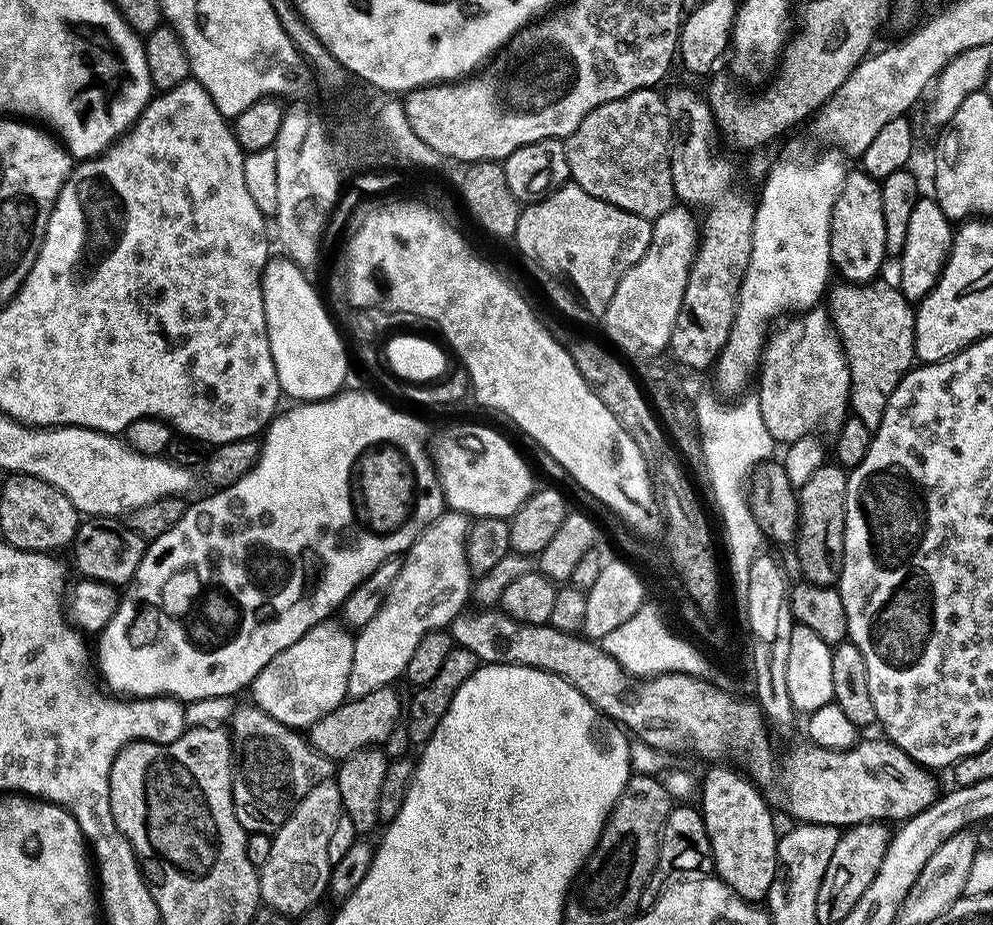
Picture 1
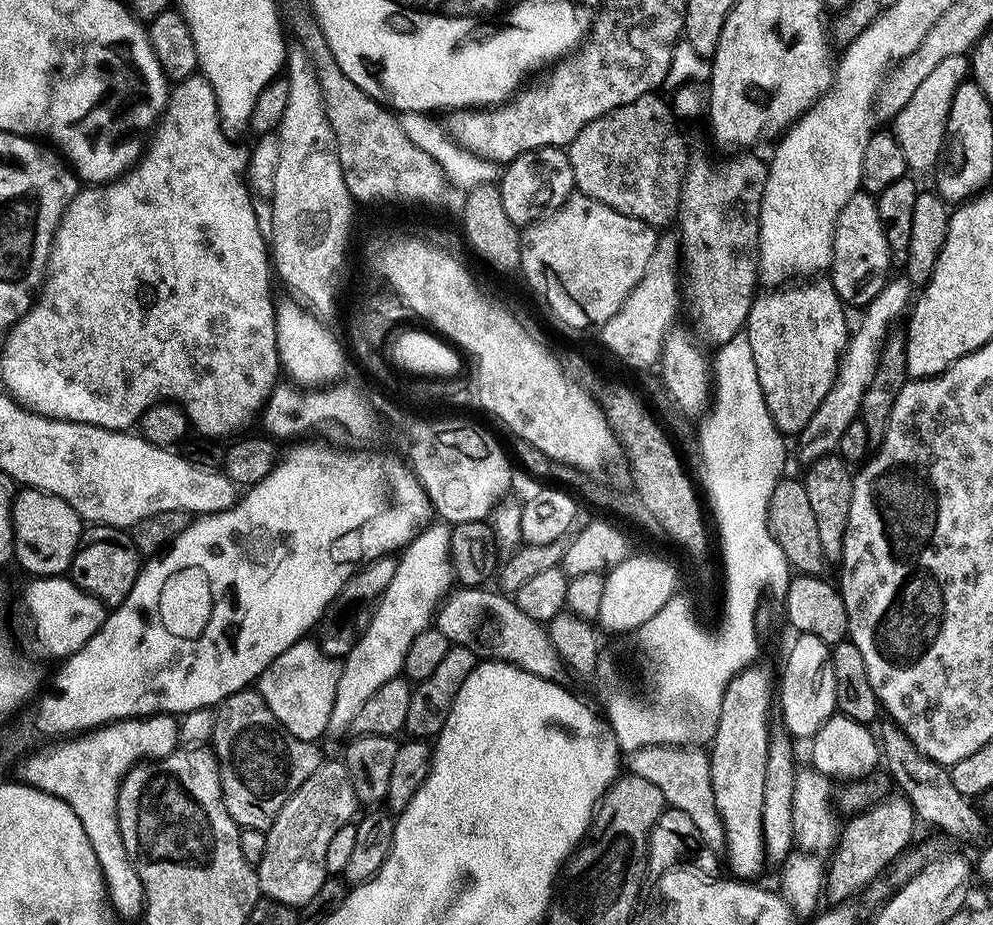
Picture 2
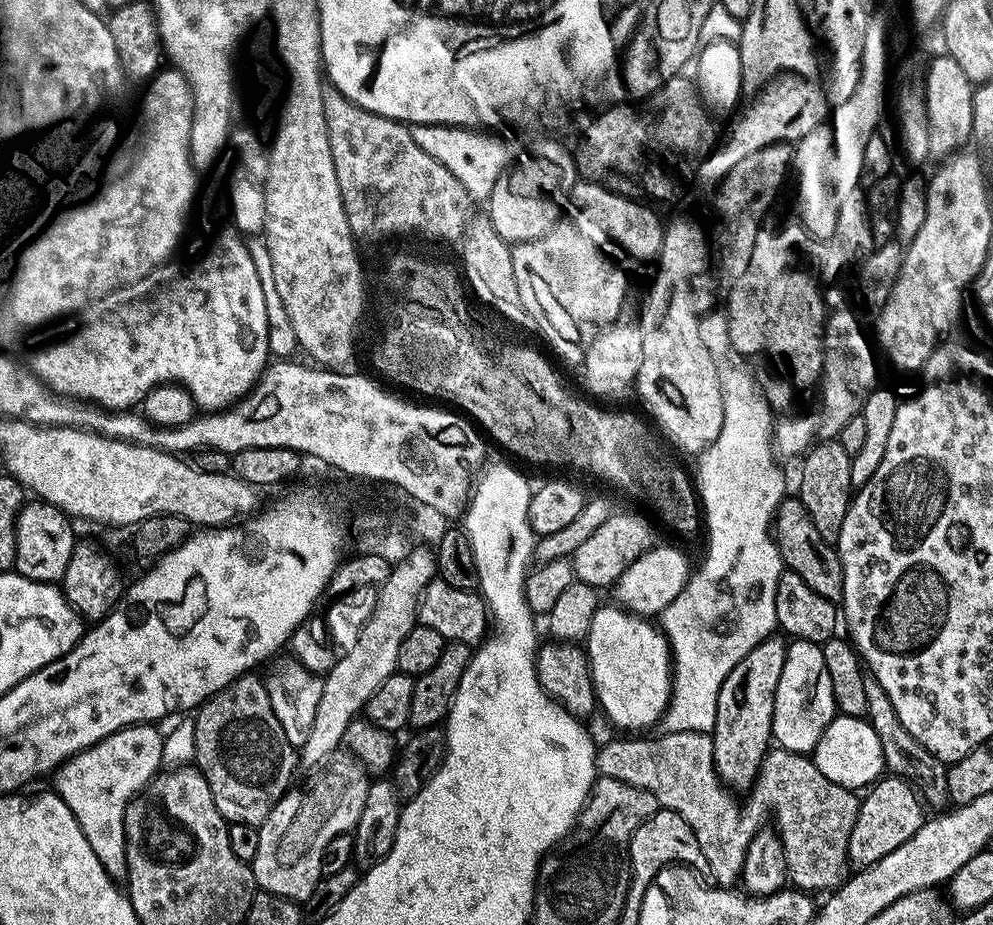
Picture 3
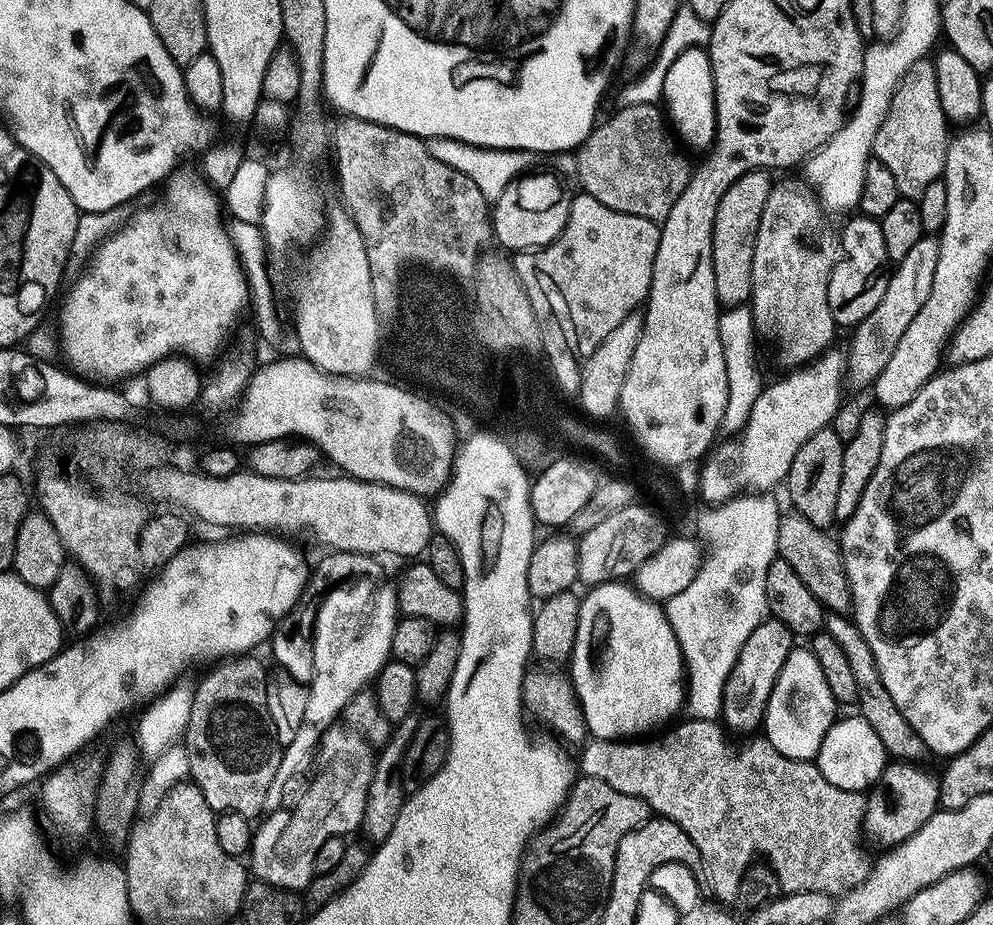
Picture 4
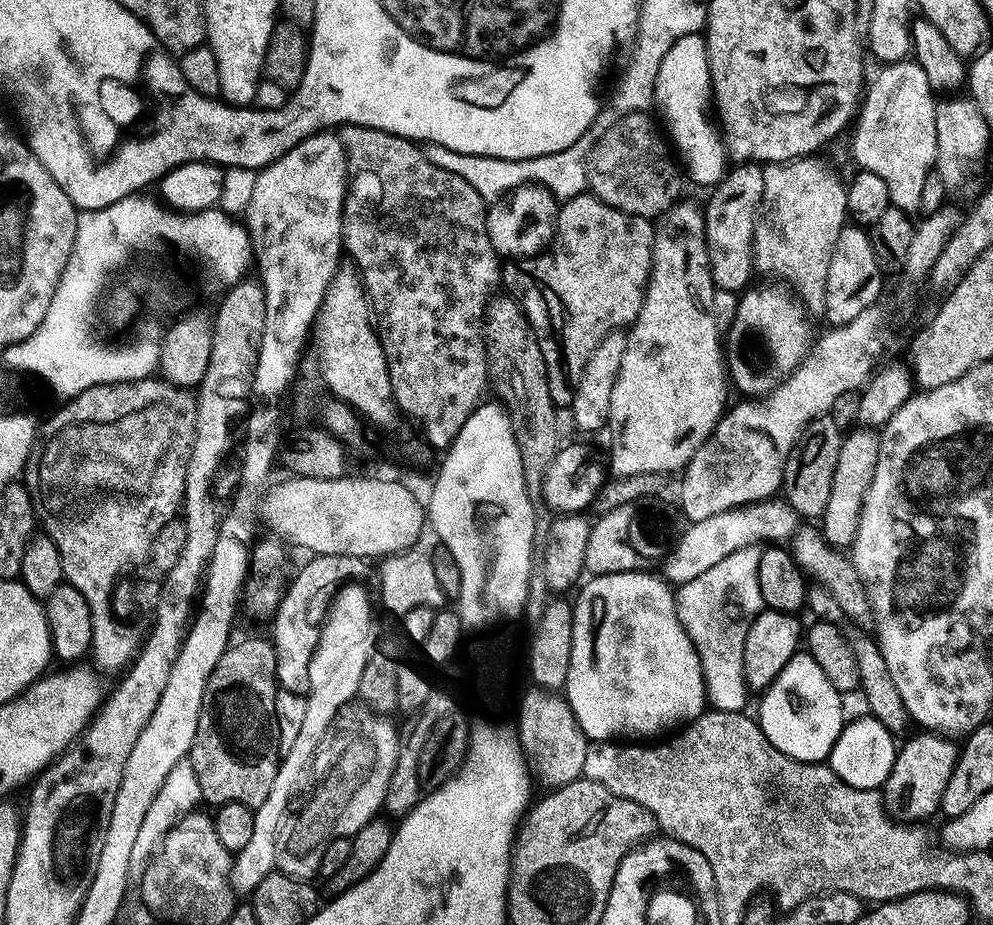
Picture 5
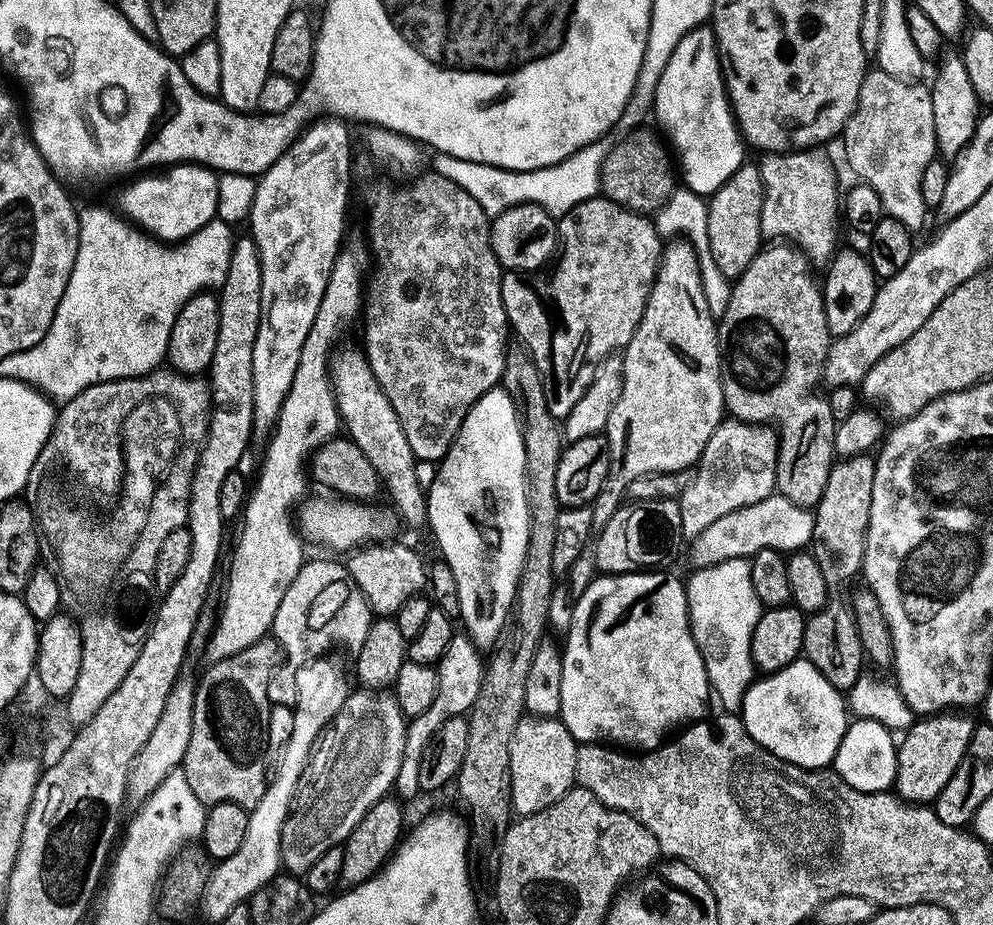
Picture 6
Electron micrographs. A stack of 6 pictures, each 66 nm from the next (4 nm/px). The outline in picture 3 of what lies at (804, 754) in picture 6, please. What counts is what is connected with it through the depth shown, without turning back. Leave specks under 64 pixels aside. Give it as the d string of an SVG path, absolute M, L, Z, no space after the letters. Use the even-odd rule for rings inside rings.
M793 639L787 649L786 662L778 678L778 690L774 694L772 735L775 743L786 751L808 754L815 749L832 717L837 715L836 703L823 647L814 641Z

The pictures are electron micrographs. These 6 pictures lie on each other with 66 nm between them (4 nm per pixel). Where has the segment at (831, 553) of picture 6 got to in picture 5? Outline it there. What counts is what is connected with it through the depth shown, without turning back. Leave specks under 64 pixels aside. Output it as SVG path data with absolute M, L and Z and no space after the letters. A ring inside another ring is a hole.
M867 426L859 427L858 430L844 436L844 445L840 447L838 454L838 466L834 470L830 502L826 502L822 517L825 541L840 550L847 549L856 536L856 523L860 517L864 495L872 481L880 453L880 436Z

